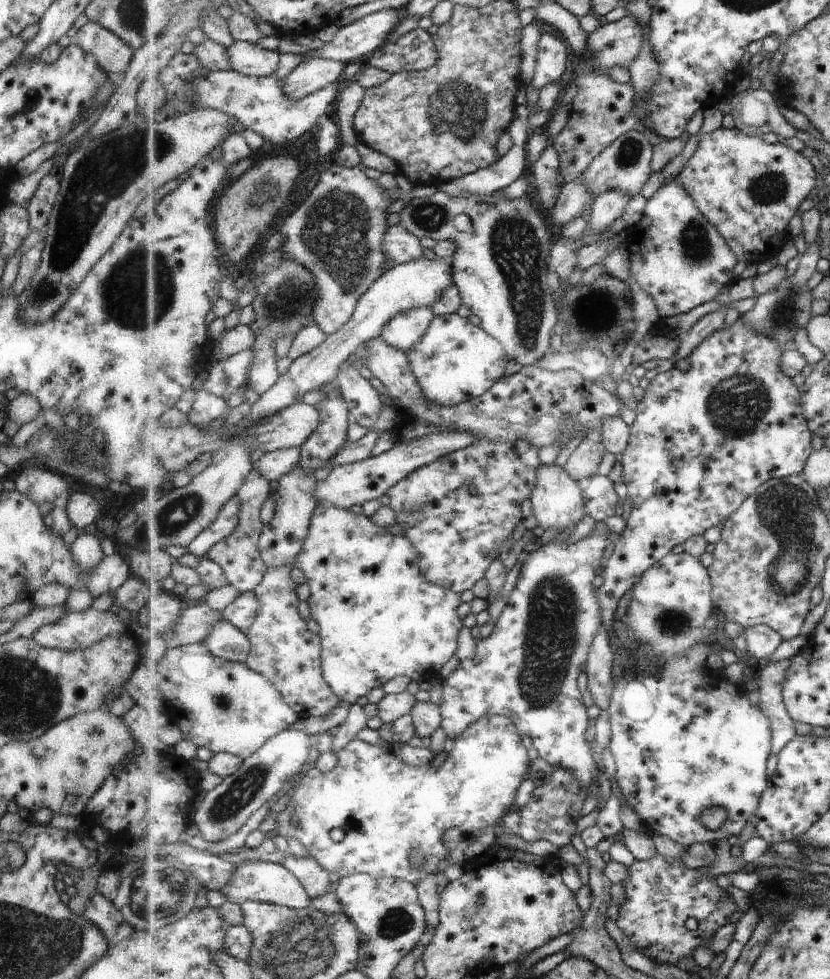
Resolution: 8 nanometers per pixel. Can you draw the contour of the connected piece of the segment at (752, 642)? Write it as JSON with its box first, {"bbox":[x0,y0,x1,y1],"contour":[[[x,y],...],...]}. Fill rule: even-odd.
{"bbox":[744,625,784,658],"contour":[[[755,625],[744,629],[747,656],[772,658],[772,654],[782,645],[784,638],[773,627]]]}

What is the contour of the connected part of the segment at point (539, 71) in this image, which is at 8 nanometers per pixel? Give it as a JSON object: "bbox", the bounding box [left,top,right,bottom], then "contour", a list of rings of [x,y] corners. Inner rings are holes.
{"bbox":[531,30,569,90],"contour":[[[546,30],[540,40],[537,68],[531,85],[541,90],[547,84],[559,81],[567,70],[569,50],[568,43],[558,33]]]}

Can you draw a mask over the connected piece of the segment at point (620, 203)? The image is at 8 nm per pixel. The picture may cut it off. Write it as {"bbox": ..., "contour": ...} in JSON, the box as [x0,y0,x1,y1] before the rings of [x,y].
{"bbox":[588,189,633,234],"contour":[[[611,189],[600,194],[590,208],[592,214],[588,224],[594,230],[594,234],[613,224],[619,216],[623,216],[631,200],[633,195],[619,189]]]}

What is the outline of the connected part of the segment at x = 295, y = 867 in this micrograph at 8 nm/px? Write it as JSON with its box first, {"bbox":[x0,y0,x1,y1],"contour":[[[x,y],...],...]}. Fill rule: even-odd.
{"bbox":[283,853,331,898],"contour":[[[311,853],[308,855],[308,857],[295,857],[286,854],[283,865],[300,879],[311,898],[319,898],[329,892],[331,878],[329,871],[325,870]]]}

